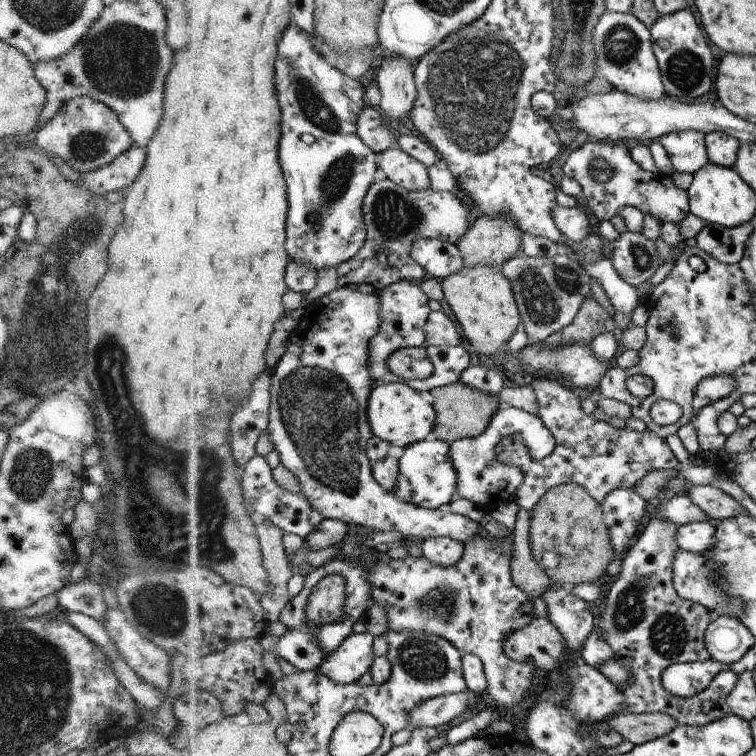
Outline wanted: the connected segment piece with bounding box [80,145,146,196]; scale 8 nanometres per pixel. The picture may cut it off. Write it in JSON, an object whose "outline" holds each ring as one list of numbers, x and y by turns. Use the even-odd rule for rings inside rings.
{"outline":[[132,145,124,154,117,156,110,164,92,172,84,172,81,179,96,194,105,195,112,190,125,191,134,184,142,170,146,158,146,148]]}

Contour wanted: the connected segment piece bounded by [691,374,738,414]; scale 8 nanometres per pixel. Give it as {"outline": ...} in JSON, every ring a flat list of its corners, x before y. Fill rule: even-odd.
{"outline":[[718,374,718,376,703,378,700,384,696,386,694,396,692,396,691,399,691,406,694,408,692,414,698,414,698,411,710,402,715,402,732,395,731,393,734,392,737,387,736,378,734,378,734,376]]}

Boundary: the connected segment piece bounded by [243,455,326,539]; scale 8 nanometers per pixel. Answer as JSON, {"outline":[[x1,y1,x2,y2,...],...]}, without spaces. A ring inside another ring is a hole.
{"outline":[[256,455,246,466,246,475,243,478,245,497,258,517,278,524,286,532,294,533,306,539,324,522,326,516,319,509,312,506,312,501,304,492,290,492,276,482,275,468,264,456]]}

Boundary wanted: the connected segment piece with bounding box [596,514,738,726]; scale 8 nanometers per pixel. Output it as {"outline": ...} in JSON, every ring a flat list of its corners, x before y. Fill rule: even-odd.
{"outline":[[656,514,647,519,627,552,623,570,608,587,596,624,616,658,632,668,632,684,623,690,626,708,620,713,664,713,672,716,678,725,704,726,732,715,727,710,727,699,738,680,734,672,722,670,706,689,690,698,672,696,662,686,662,674,670,665,711,659,706,634,714,615,704,605,684,600,674,585,675,560,680,551,678,534,679,525,672,520,664,520]]}

